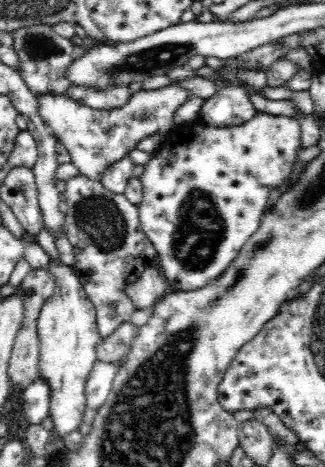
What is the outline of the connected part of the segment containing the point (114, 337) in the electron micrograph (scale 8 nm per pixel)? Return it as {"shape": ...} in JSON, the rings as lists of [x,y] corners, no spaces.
{"shape":[[[122,322],[96,346],[96,359],[108,364],[123,361],[131,348],[132,340],[135,339],[136,328],[131,322]]]}

